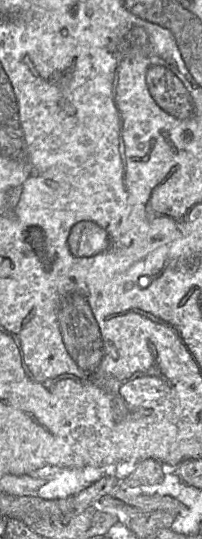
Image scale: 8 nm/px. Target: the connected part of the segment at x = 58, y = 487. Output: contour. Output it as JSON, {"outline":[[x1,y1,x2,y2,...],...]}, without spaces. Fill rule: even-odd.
{"outline":[[109,466,81,468,61,468,48,476,45,484,37,490,24,491,22,496,39,497,46,500,64,499,78,494,108,475]]}

